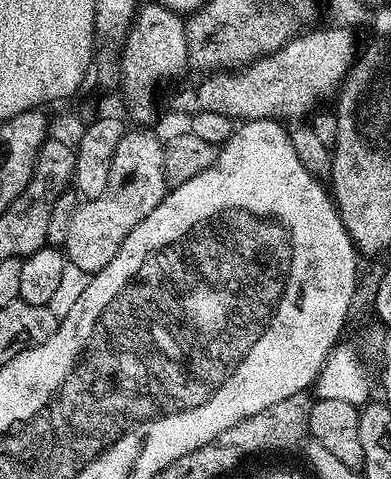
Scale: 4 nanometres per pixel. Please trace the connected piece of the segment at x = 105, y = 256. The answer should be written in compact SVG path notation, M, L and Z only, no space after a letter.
M136 129L140 131L125 130L118 141L118 149L114 149L114 157L110 161L110 177L106 181L106 189L98 197L83 200L76 208L71 218L70 231L66 236L63 250L66 252L67 262L73 263L86 272L95 273L106 269L110 261L114 261L114 253L126 241L126 237L137 225L164 200L166 194L166 180L164 177L164 143L152 129Z

